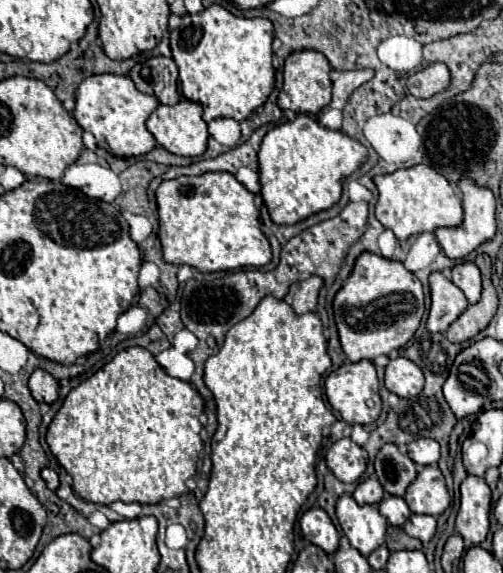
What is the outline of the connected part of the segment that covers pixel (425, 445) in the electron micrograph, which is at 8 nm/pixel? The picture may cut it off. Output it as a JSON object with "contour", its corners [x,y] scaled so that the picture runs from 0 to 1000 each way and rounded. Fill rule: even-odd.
{"contour":[[[821,768],[809,778],[809,796],[837,813],[873,806],[873,775],[865,768]]]}

